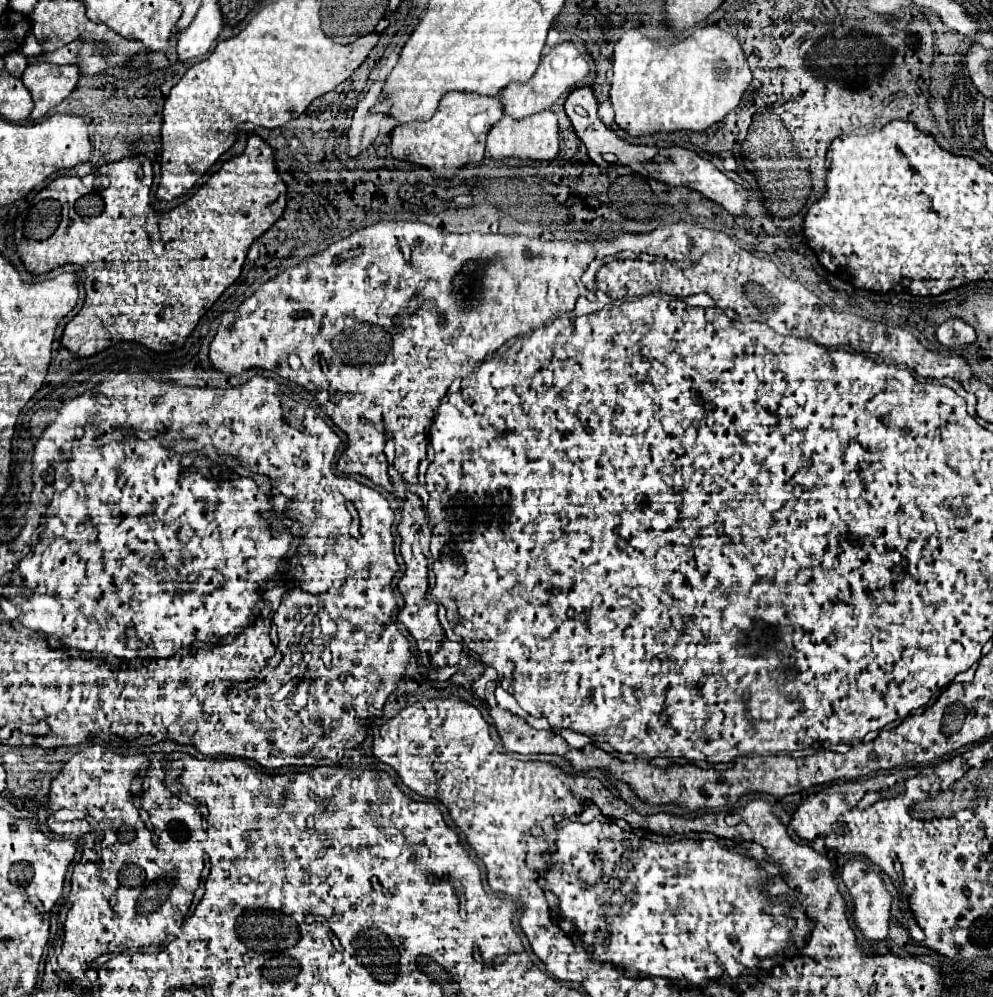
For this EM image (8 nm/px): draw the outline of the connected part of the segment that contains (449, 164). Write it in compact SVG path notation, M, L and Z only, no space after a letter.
M447 93L429 121L397 125L391 133L391 155L401 161L431 169L435 177L453 179L453 171L485 157L489 129L503 117L499 97L481 97L477 93Z

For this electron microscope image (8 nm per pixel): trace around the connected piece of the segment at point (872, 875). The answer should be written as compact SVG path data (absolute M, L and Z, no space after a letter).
M861 861L845 863L843 883L853 901L853 919L857 929L869 941L887 939L891 895L875 871L865 871Z

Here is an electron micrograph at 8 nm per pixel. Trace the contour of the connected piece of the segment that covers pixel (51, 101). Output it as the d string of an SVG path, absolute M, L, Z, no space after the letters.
M35 61L25 69L23 83L33 95L35 109L29 115L29 121L37 121L47 115L49 109L59 105L75 89L79 79L79 69L75 65L53 65L47 61Z

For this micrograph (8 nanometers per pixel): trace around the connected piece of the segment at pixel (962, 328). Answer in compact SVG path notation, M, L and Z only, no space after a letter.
M947 319L937 327L937 341L945 347L975 343L975 329L961 319Z

